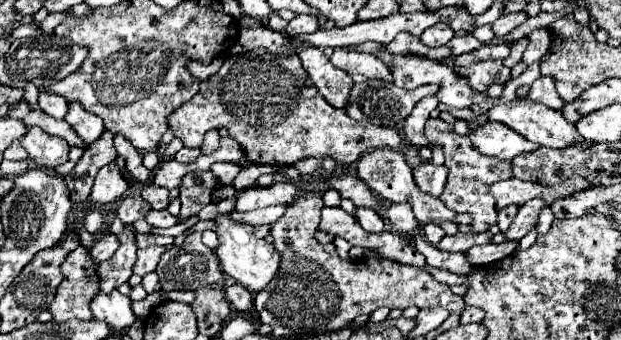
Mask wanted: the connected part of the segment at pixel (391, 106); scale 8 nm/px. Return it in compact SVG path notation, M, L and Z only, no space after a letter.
M365 81L365 83L357 83L351 91L351 99L349 105L345 107L347 115L353 117L355 121L369 121L373 125L389 125L389 127L397 127L401 121L407 119L407 115L413 111L413 107L429 95L437 93L437 85L425 85L425 87L417 87L413 91L405 91L395 87L393 83L385 83L385 81Z

